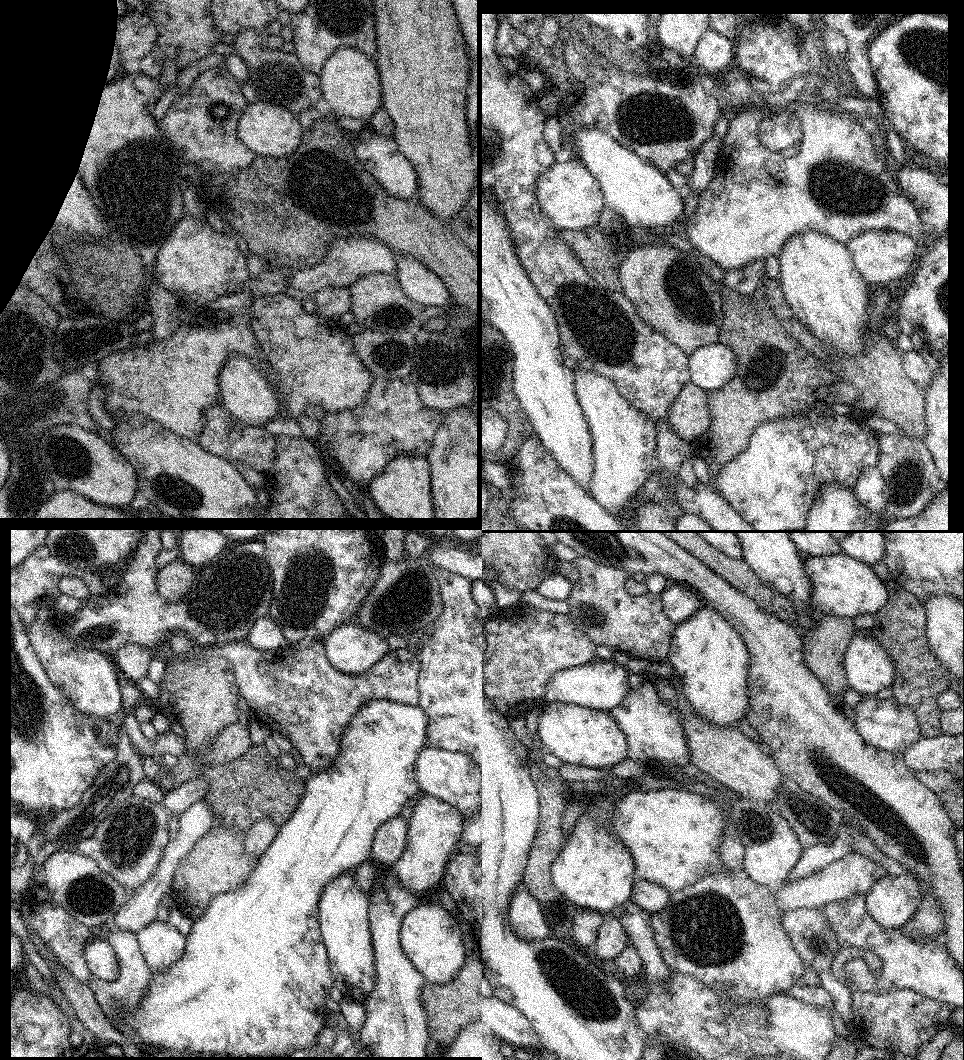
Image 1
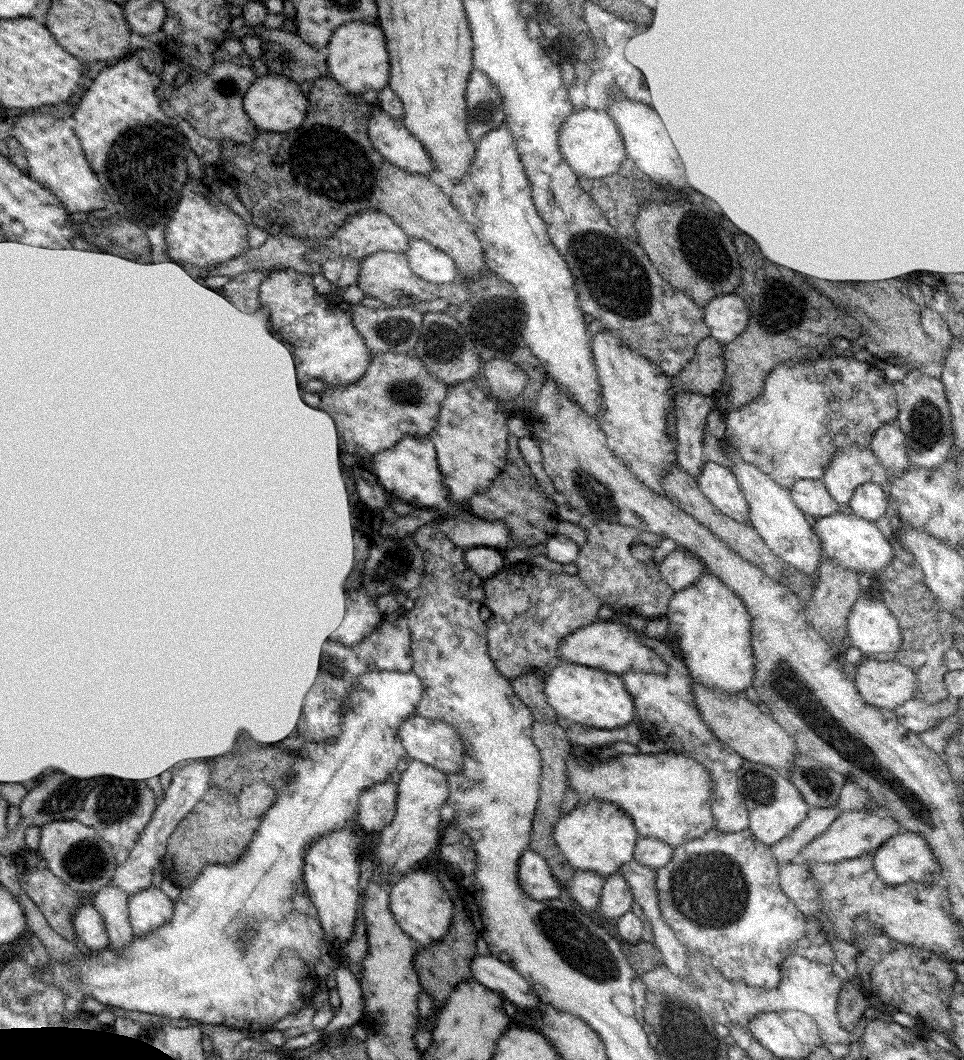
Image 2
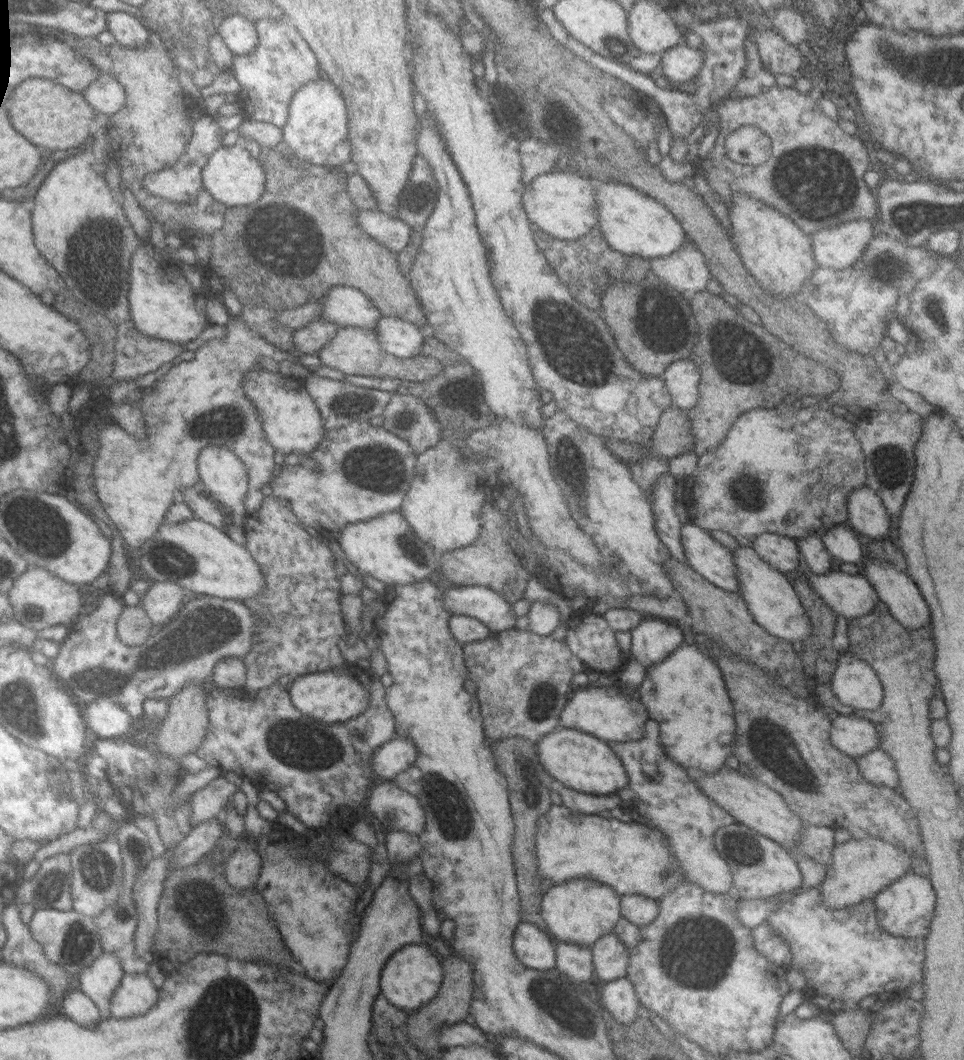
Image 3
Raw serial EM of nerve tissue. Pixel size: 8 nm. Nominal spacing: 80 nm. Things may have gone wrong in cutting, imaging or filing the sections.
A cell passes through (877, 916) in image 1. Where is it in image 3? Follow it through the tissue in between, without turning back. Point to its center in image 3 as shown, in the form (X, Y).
(906, 908)

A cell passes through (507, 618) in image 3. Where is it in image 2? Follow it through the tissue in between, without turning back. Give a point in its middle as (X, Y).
(466, 534)

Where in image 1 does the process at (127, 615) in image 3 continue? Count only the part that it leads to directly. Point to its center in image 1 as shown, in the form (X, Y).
(175, 579)

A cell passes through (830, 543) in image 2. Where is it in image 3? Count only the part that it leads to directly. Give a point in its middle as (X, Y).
(851, 597)

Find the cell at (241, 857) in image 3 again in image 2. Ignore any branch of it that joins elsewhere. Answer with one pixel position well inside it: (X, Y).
(258, 799)

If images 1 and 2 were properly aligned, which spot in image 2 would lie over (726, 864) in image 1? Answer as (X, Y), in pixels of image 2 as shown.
(727, 824)

